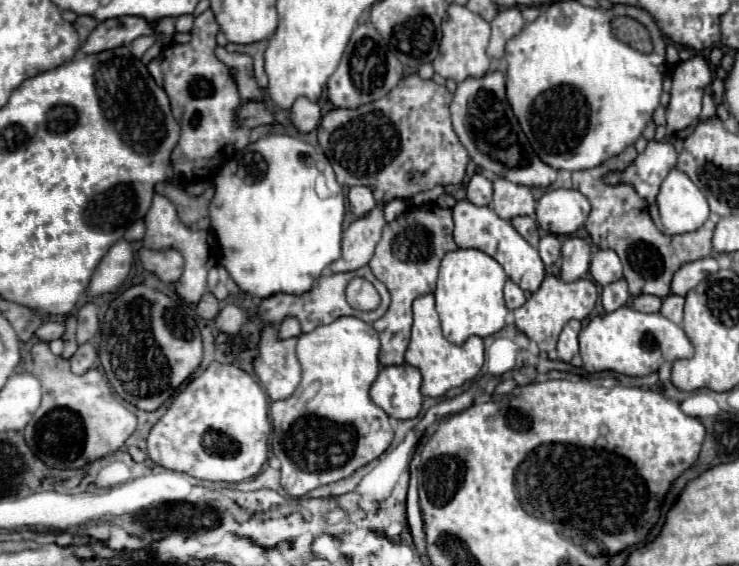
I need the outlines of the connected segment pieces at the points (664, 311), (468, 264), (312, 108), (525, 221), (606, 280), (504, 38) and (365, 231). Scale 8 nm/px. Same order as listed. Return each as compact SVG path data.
M667 295L663 299L663 305L661 305L659 313L663 317L667 317L669 321L681 325L683 323L683 303L685 303L683 297L679 297L679 295Z
M455 249L441 261L441 271L435 289L437 313L441 317L443 335L461 345L467 337L489 337L505 327L505 317L509 309L503 301L503 285L507 275L503 267L479 249Z
M299 97L295 101L295 105L291 107L291 123L301 133L309 133L309 131L317 129L319 121L321 121L321 113L319 113L319 105L315 101L307 101L307 97Z
M515 217L515 219L511 219L511 225L521 233L521 237L525 239L525 241L529 241L533 247L537 247L537 243L539 243L539 229L537 229L537 223L535 223L535 219L533 217Z
M599 249L591 259L591 275L599 285L609 285L623 277L621 259L613 249Z
M509 7L497 13L497 17L491 21L491 41L487 47L489 57L503 57L505 43L515 37L525 25L525 19L521 17L517 7Z
M377 203L367 217L361 217L349 225L341 241L341 257L329 265L333 273L353 271L369 263L385 225L383 207L385 203Z

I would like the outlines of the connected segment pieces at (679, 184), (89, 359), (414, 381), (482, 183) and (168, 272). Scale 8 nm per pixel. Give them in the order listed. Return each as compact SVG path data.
M671 169L671 173L665 177L659 195L655 203L648 207L649 214L658 229L667 235L677 235L677 233L689 233L699 229L707 217L709 217L709 205L707 199L703 197L701 189L679 169Z
M83 343L79 345L79 349L73 353L73 357L69 359L71 371L75 375L83 375L87 369L91 369L97 363L97 349L91 343Z
M403 363L403 365L389 365L389 367L383 367L379 371L375 383L369 389L369 397L389 417L413 419L413 417L419 415L421 401L423 401L423 395L419 391L419 387L421 387L421 373L419 373L419 369L415 369L415 367L407 365L407 363Z
M475 173L467 183L467 199L475 205L489 205L491 197L493 197L493 183L481 173Z
M141 247L139 259L147 271L155 273L165 283L175 283L183 273L183 257L175 249L153 251L153 249Z

